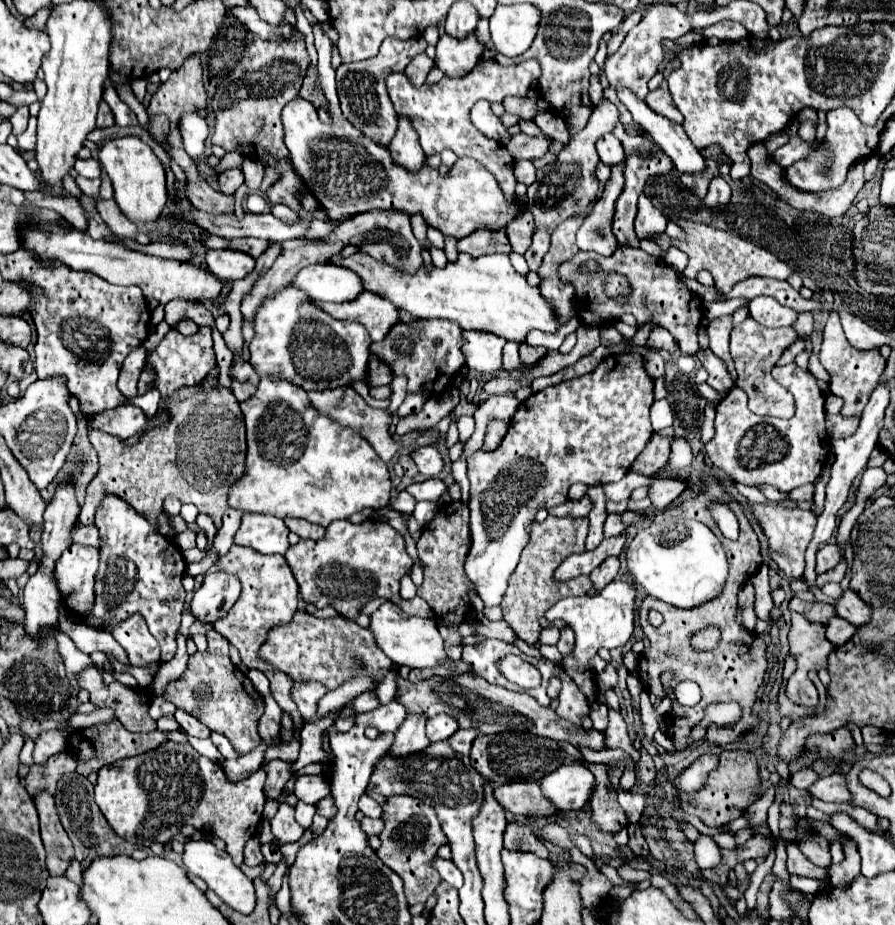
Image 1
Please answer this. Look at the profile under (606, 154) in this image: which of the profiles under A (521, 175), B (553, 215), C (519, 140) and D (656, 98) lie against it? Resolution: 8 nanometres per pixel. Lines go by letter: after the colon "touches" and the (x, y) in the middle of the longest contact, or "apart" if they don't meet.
A: apart
B: touches (595, 144)
C: apart
D: apart

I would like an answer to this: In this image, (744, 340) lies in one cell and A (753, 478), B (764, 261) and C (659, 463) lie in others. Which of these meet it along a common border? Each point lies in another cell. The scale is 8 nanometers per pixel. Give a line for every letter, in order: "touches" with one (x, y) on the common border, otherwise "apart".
A: touches (780, 385)
B: apart
C: apart

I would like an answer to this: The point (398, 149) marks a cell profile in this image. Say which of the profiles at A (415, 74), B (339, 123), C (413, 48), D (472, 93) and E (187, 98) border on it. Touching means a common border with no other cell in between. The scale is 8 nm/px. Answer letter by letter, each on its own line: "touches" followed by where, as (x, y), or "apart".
A: apart
B: touches (404, 165)
C: touches (395, 129)
D: touches (415, 131)
E: apart

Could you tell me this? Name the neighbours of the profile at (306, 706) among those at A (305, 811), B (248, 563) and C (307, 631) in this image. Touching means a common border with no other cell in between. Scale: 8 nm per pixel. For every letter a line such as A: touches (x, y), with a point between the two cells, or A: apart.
A: apart
B: touches (293, 700)
C: touches (313, 680)

